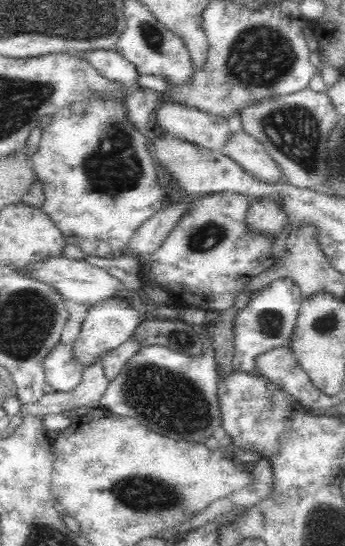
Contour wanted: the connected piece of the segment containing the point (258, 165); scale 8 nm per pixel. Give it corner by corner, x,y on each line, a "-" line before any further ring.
242,128
238,132
228,132
228,138
220,150
238,162
238,166
242,166
242,170
256,180
266,184
282,182
282,170
278,168
276,160
270,158
266,148
252,134
248,134
248,130

